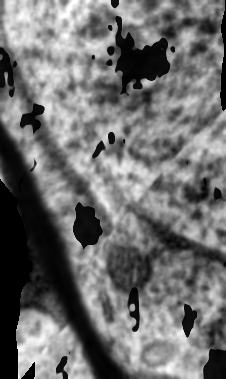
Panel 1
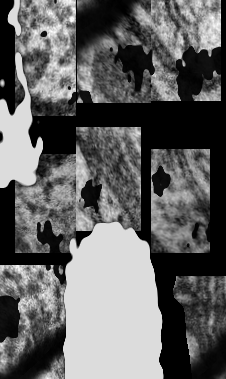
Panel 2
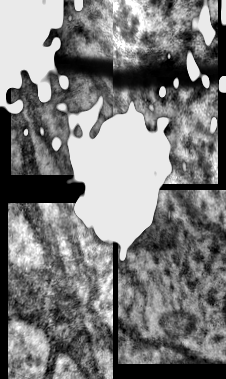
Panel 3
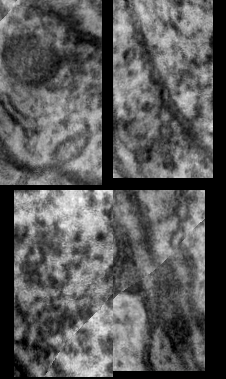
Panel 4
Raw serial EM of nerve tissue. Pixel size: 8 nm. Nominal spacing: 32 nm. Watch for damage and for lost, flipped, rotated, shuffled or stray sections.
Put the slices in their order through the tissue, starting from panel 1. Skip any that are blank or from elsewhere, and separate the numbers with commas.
1, 3, 2, 4

